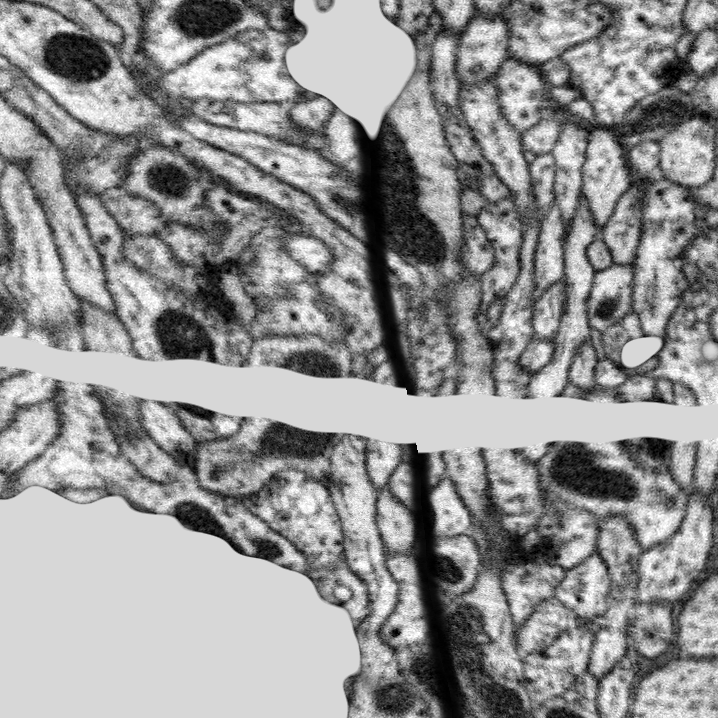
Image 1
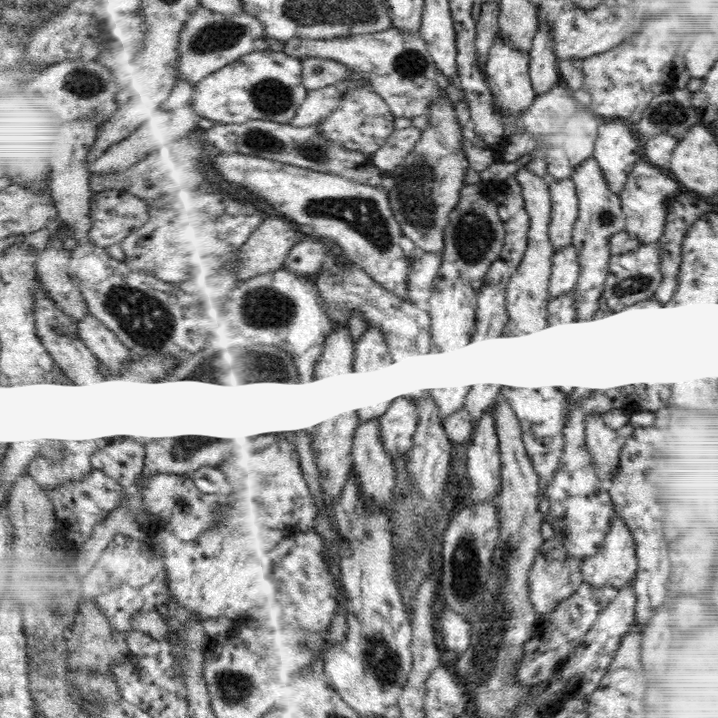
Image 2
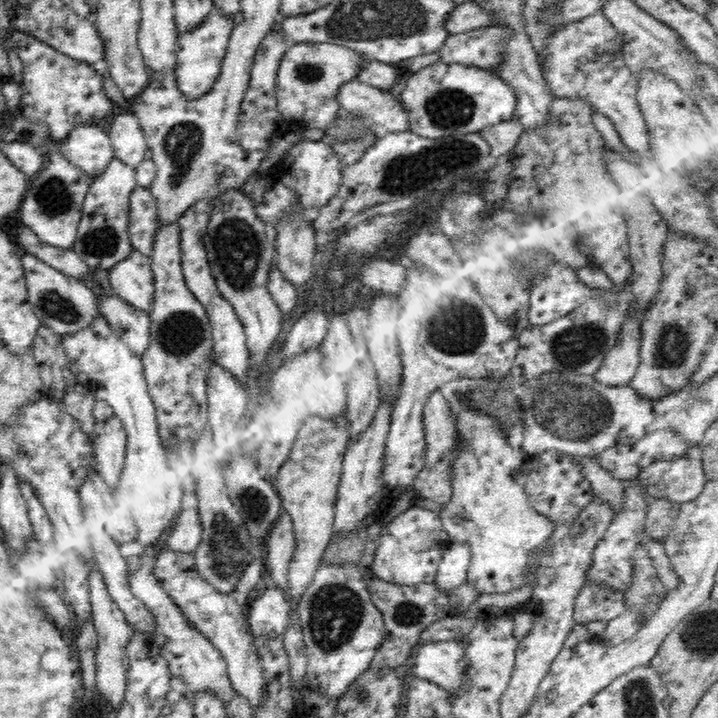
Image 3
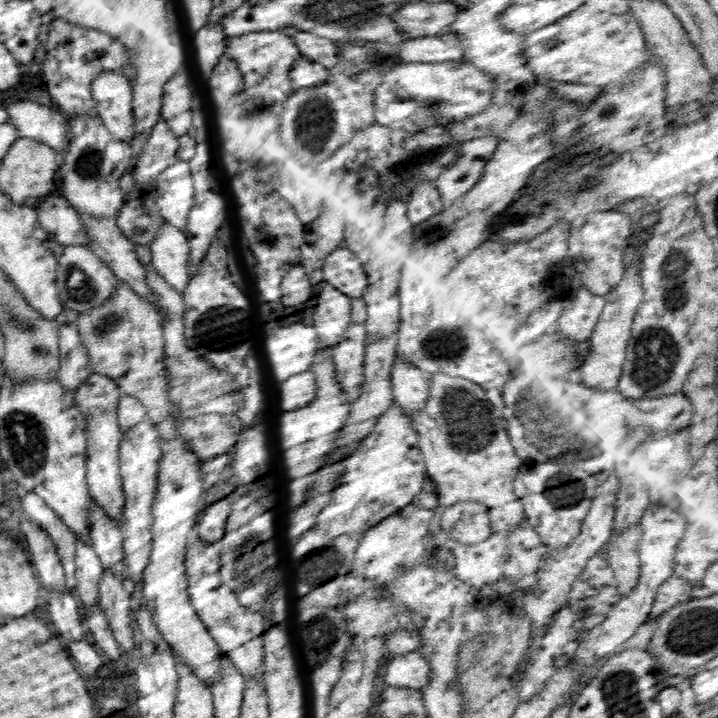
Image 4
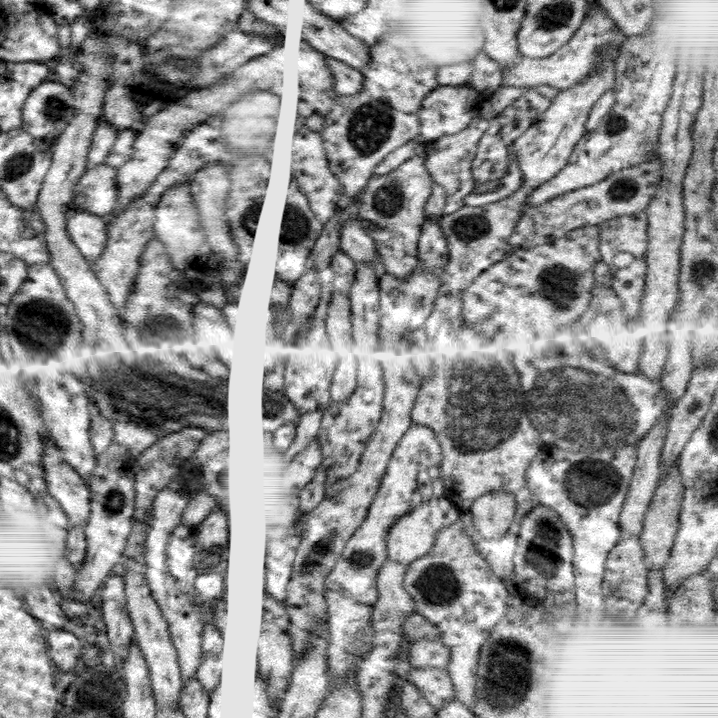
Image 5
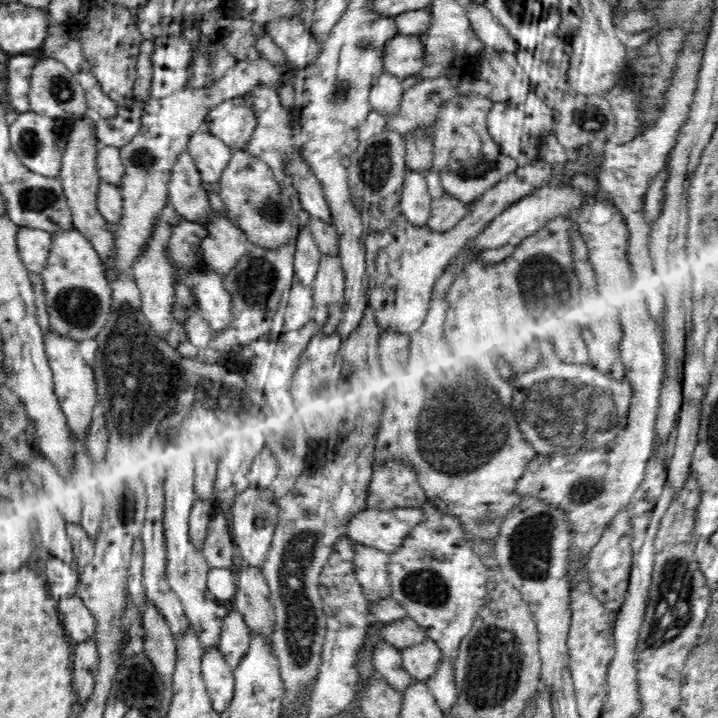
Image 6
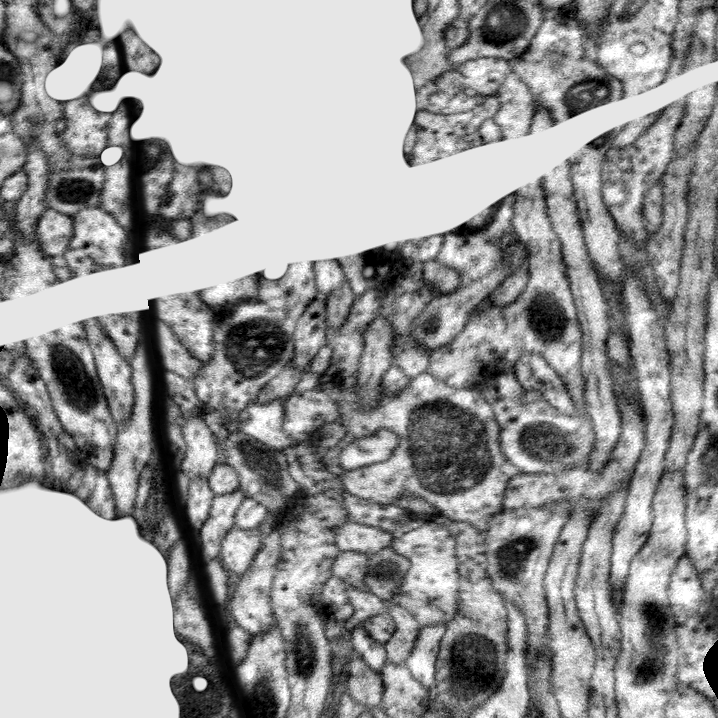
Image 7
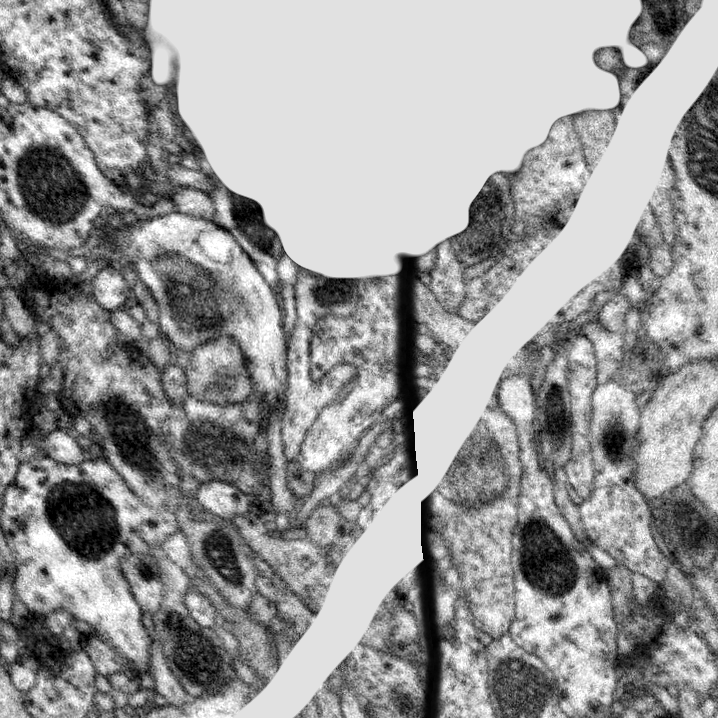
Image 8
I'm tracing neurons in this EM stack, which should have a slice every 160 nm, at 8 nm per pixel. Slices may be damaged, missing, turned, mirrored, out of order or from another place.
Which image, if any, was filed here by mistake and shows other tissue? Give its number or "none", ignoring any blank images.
8

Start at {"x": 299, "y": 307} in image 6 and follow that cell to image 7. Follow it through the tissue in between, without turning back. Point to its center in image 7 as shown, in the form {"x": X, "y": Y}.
{"x": 281, "y": 387}

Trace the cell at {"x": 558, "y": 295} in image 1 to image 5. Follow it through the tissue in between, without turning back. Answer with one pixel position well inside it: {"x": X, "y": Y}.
{"x": 86, "y": 228}

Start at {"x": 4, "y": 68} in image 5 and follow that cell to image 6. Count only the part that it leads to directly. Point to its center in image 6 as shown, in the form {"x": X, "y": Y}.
{"x": 20, "y": 66}

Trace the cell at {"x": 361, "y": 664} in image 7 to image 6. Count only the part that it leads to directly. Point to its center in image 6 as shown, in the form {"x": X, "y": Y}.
{"x": 381, "y": 704}

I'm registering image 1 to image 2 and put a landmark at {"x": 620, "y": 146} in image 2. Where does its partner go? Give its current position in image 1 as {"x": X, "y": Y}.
{"x": 613, "y": 141}

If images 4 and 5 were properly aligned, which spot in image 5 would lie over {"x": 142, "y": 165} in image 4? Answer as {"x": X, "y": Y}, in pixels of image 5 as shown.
{"x": 69, "y": 179}

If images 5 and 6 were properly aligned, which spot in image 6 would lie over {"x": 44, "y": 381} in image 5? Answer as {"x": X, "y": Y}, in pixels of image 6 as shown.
{"x": 56, "y": 367}

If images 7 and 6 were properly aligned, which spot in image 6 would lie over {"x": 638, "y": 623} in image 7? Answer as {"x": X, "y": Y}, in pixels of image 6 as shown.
{"x": 663, "y": 583}

